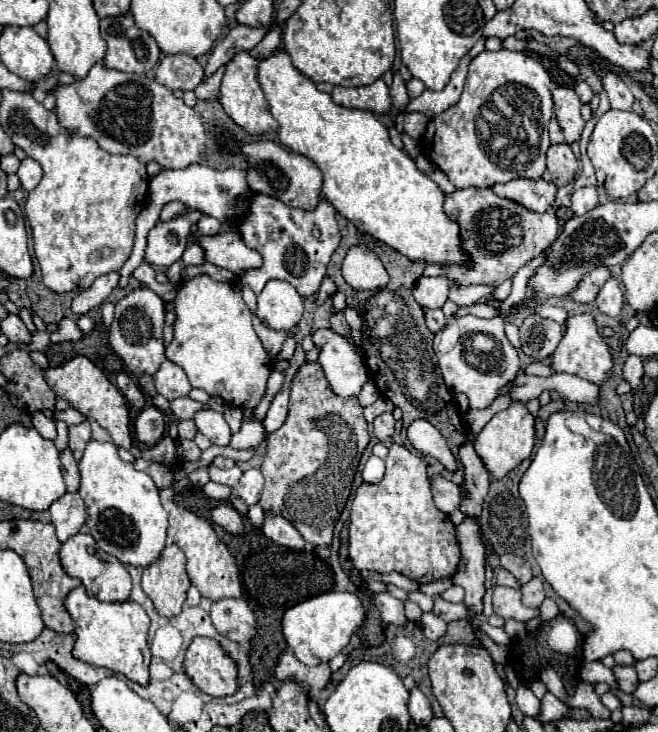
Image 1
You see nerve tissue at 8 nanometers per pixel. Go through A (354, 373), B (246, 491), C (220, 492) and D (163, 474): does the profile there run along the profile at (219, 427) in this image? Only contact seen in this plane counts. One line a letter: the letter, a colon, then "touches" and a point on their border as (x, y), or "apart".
A: apart
B: apart
C: apart
D: apart

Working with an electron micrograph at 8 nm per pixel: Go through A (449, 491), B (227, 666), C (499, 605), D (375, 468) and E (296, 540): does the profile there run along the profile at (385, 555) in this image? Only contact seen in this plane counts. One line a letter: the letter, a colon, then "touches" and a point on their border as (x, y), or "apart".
A: touches (435, 502)
B: apart
C: apart
D: touches (381, 478)
E: apart

